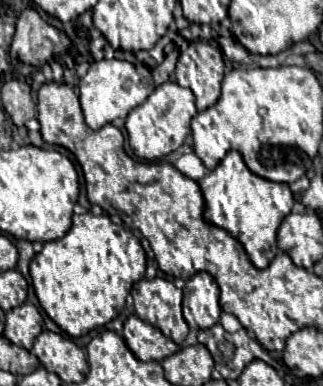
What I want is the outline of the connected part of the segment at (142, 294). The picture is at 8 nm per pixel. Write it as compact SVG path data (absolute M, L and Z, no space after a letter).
M163 277L144 278L134 284L132 298L140 320L160 328L170 340L178 344L184 342L189 326L182 314L182 289Z

